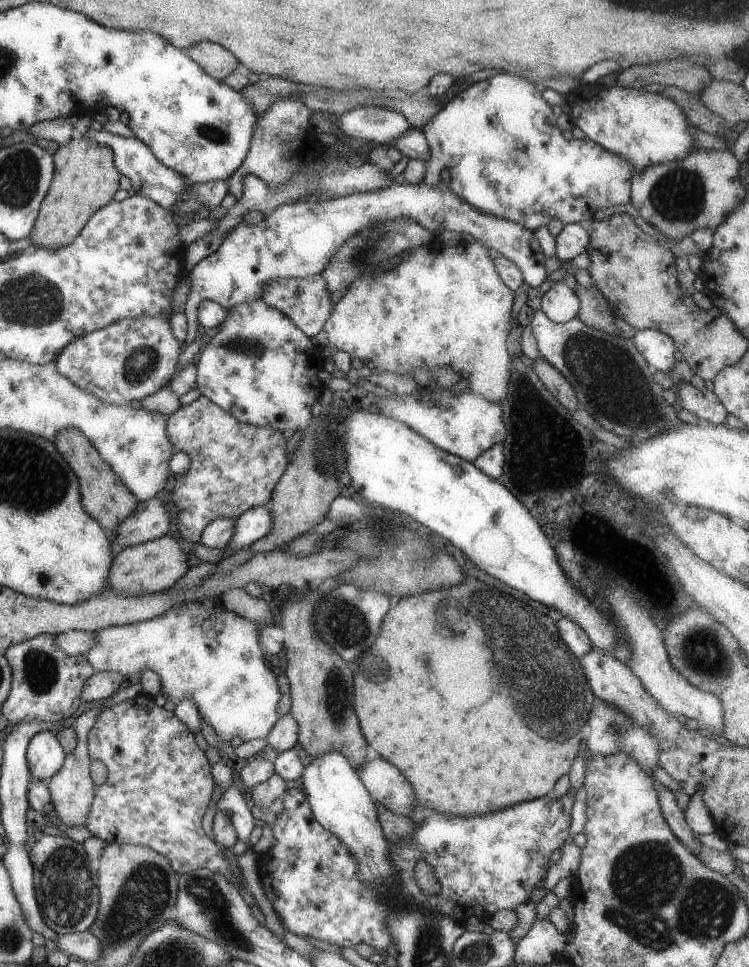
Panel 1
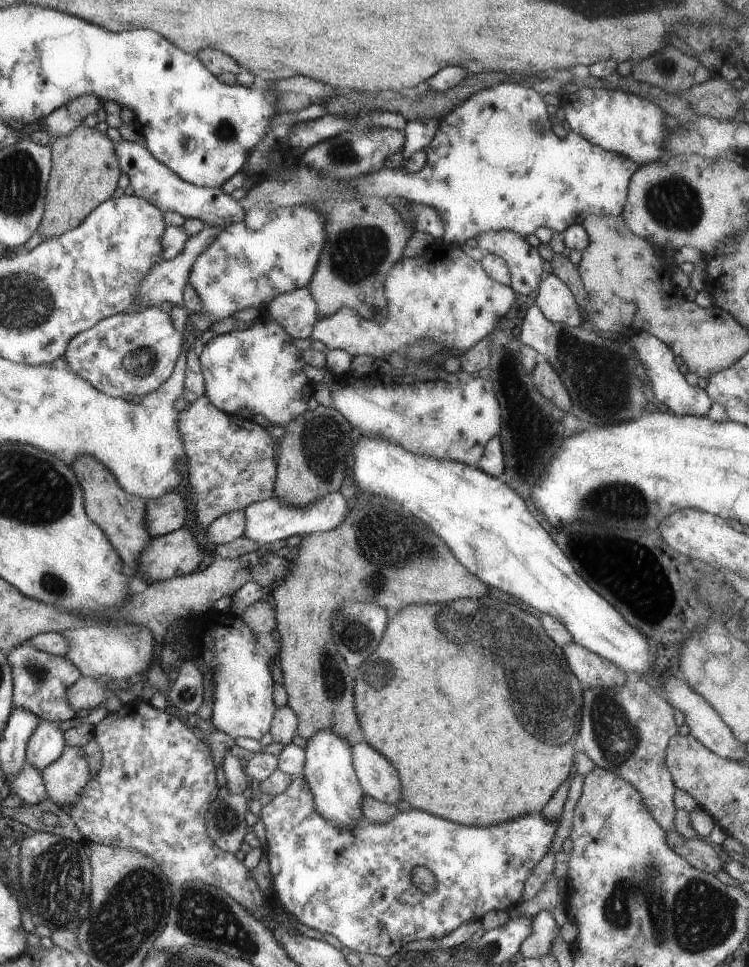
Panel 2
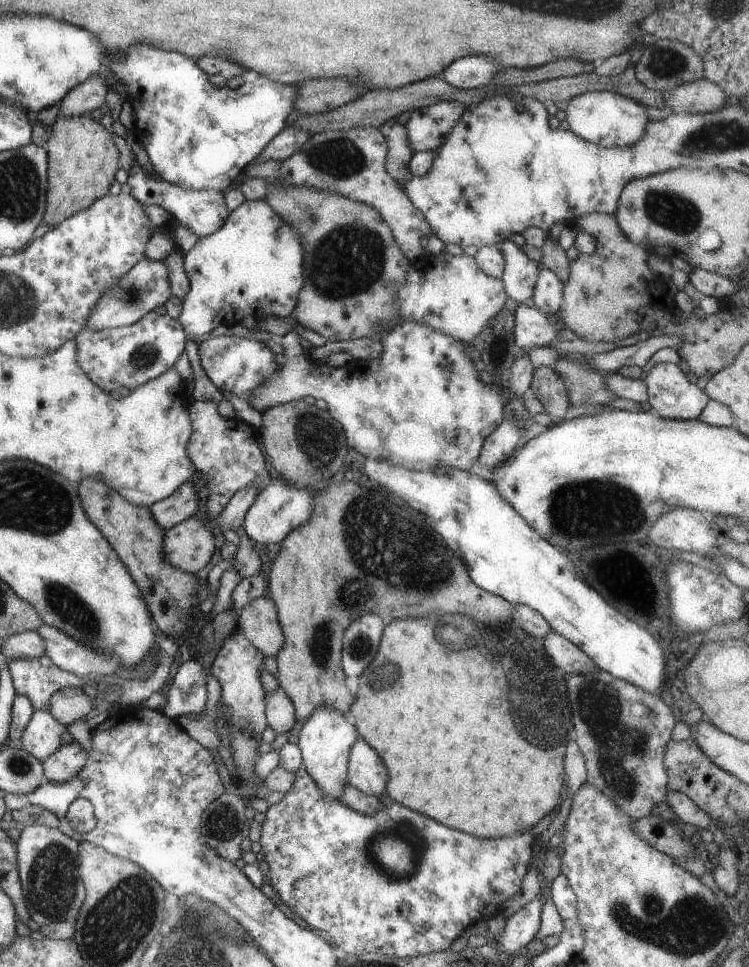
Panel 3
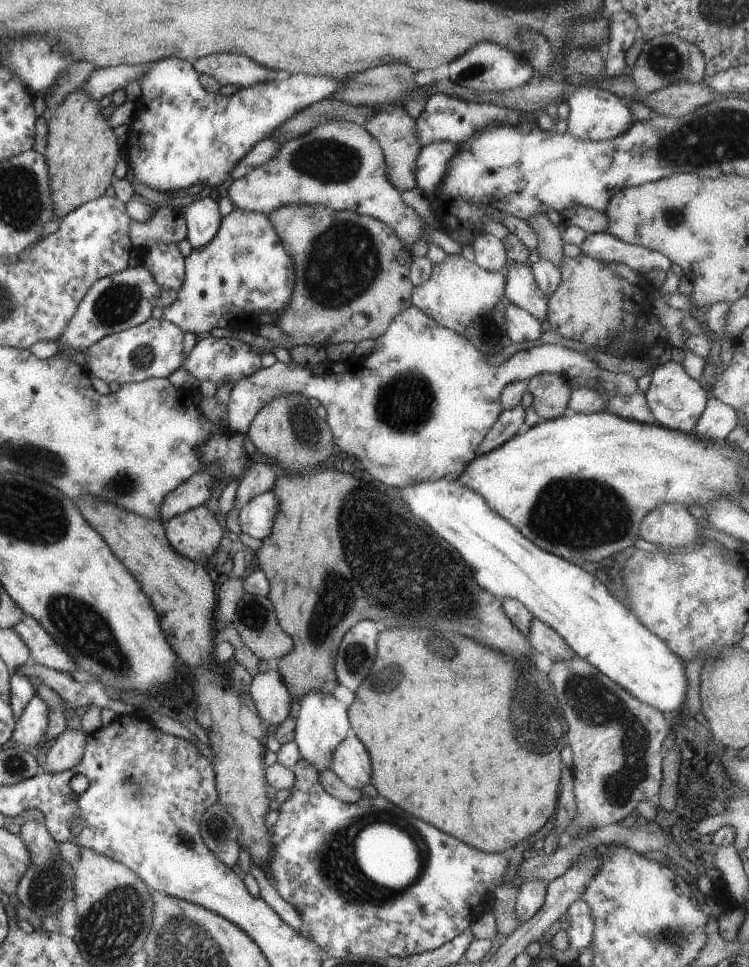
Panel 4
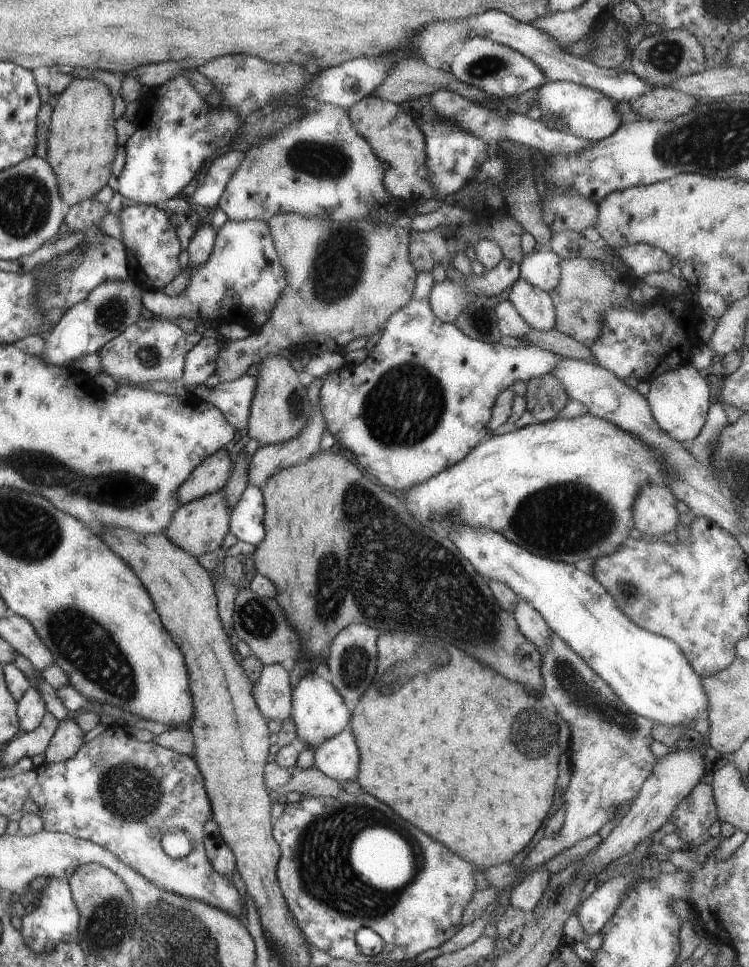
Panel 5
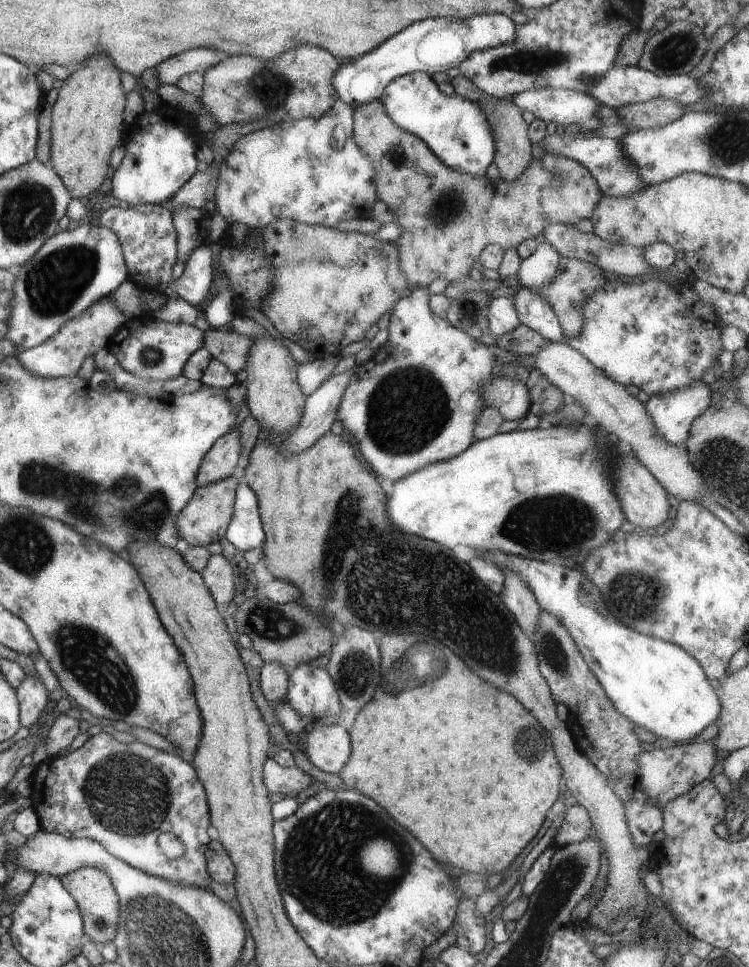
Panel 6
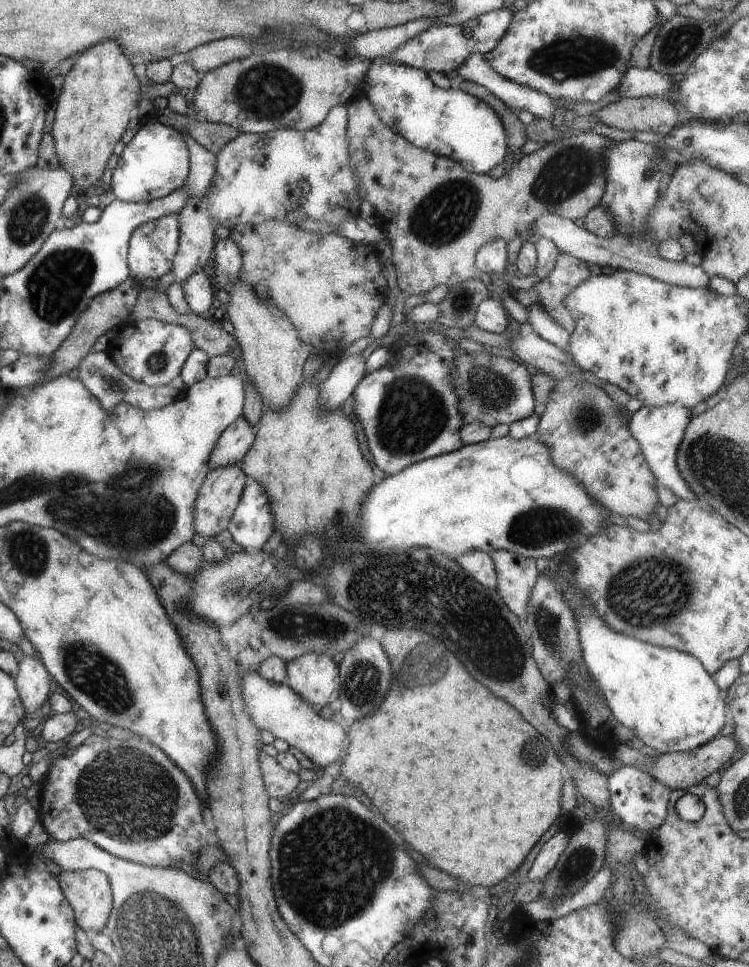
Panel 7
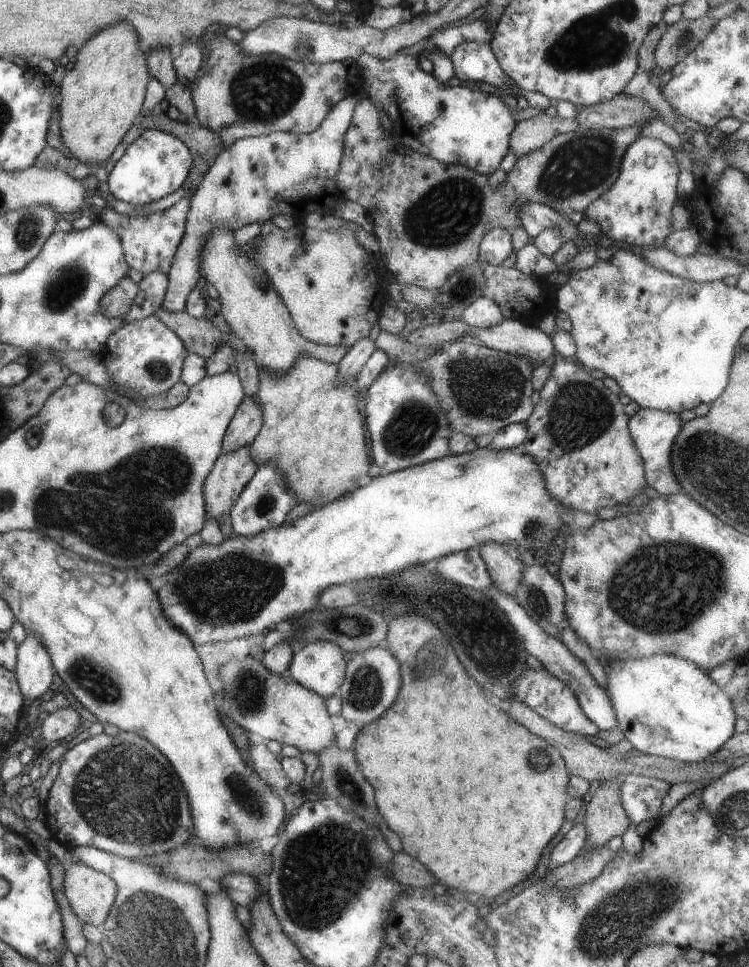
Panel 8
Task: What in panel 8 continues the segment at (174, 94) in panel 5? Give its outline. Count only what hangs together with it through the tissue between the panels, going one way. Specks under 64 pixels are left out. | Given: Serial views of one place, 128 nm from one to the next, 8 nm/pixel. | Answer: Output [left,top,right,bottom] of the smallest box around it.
[106,130,193,206]

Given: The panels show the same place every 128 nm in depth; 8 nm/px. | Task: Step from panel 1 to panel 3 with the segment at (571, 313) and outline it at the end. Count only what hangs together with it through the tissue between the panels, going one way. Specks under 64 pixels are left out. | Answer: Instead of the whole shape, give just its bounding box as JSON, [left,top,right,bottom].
[531,267,563,316]

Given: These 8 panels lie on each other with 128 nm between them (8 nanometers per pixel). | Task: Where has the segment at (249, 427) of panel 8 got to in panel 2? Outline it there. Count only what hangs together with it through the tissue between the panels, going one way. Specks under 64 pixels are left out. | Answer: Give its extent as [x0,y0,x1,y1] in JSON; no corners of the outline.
[143,491,185,538]

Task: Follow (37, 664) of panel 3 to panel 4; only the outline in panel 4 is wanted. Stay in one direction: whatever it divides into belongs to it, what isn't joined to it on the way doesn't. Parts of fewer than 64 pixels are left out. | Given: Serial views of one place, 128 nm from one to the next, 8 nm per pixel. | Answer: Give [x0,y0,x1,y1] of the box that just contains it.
[15,662,135,716]

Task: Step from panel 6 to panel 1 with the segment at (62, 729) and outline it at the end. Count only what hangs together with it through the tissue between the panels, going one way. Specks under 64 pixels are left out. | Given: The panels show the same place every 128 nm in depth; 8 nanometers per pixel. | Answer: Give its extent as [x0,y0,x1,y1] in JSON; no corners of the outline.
[46,732,94,827]

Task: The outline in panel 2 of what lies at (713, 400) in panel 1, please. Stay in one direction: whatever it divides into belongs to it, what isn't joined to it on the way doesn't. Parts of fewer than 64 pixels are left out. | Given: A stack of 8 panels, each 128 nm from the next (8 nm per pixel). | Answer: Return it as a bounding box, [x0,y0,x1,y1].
[626,332,714,417]

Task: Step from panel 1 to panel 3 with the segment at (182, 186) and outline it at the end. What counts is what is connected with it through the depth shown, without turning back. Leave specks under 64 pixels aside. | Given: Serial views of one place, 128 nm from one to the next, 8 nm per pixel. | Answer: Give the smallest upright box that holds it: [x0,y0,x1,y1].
[126,159,230,237]

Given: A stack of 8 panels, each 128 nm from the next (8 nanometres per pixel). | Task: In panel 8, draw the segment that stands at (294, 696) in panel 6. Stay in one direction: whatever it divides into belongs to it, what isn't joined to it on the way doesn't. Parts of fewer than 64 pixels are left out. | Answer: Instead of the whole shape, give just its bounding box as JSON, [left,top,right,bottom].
[287,642,347,700]

